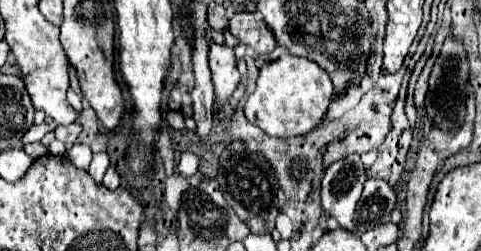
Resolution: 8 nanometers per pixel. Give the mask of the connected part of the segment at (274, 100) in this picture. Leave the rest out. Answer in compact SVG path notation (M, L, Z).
M288 53L260 69L256 89L248 97L244 113L250 123L258 125L270 137L304 137L322 123L332 103L332 97L334 85L328 79L328 73L320 69L314 61Z

